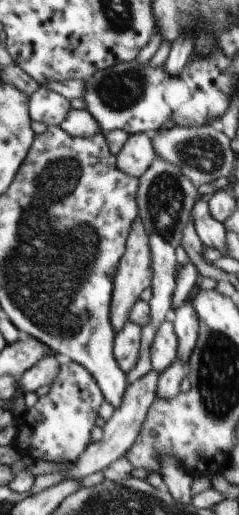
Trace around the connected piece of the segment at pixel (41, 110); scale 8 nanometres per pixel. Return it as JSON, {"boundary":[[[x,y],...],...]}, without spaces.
{"boundary":[[[40,85],[38,90],[29,96],[29,115],[47,126],[60,127],[71,110],[68,99],[44,85]]]}

